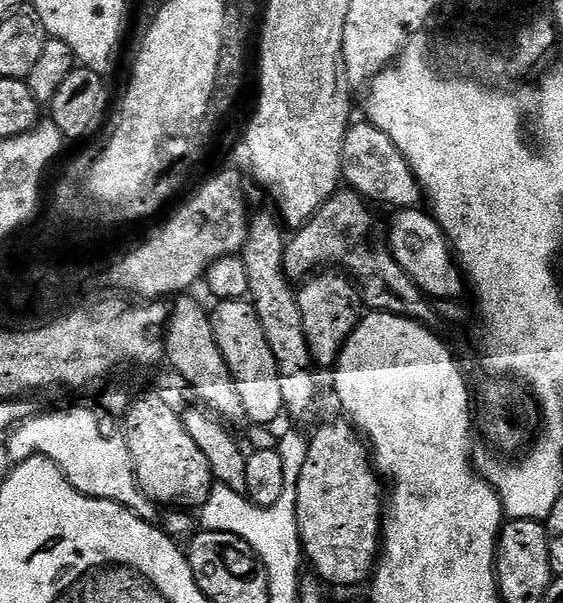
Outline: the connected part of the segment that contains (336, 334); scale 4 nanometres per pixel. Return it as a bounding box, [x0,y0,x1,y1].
[296,271,365,366]

